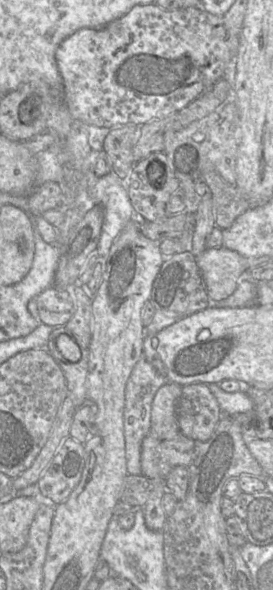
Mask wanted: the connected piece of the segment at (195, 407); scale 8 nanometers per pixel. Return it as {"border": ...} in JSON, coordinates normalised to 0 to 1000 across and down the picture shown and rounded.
{"border":[[[755,649],[667,654],[648,683],[656,731],[711,747],[758,747],[813,708],[817,698]]]}

